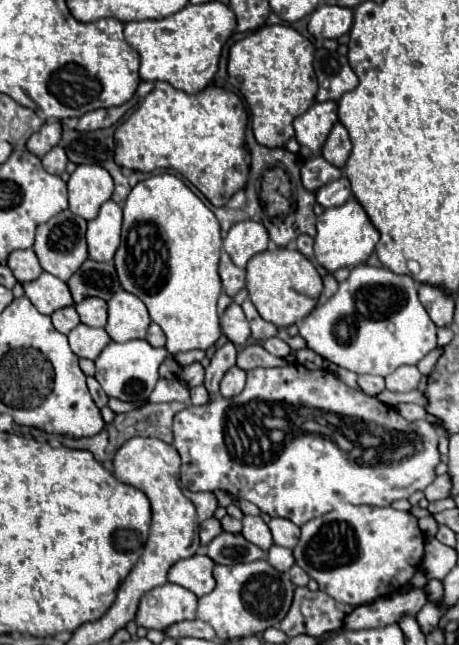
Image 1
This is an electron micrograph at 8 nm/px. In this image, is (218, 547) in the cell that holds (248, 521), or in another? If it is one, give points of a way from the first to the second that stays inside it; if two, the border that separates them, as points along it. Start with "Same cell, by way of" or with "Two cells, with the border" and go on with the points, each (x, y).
Two cells, with the border (241, 533), (249, 542), (252, 542), (261, 550), (267, 552)

